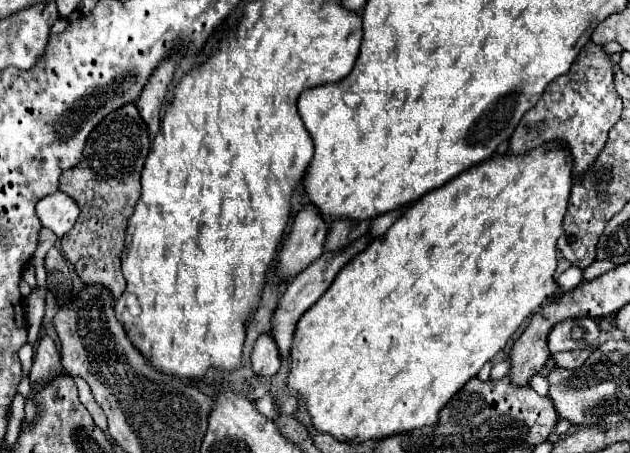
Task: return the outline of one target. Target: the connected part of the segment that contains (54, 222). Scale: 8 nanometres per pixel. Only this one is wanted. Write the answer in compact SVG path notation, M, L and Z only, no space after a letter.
M55 191L37 203L37 217L43 227L63 237L79 219L79 207L63 191Z

